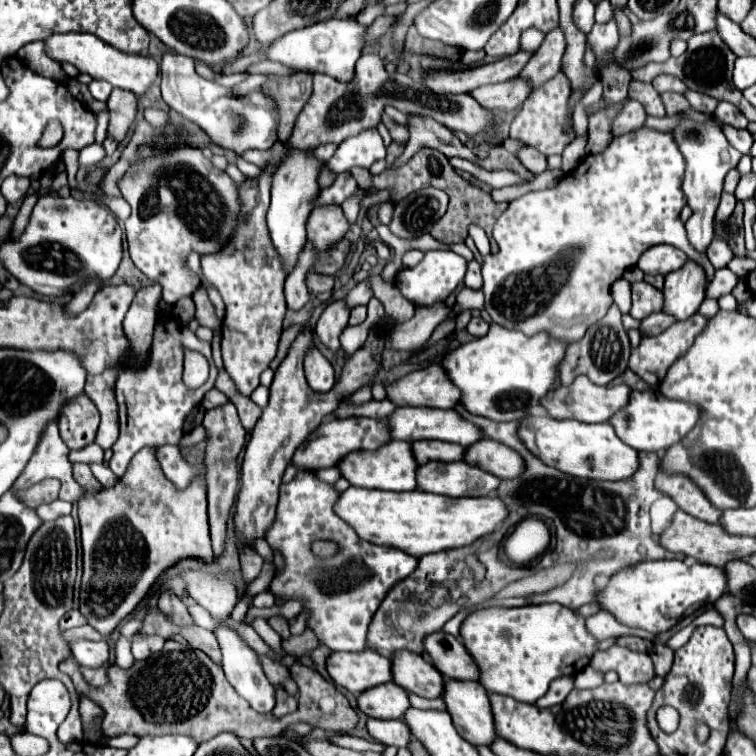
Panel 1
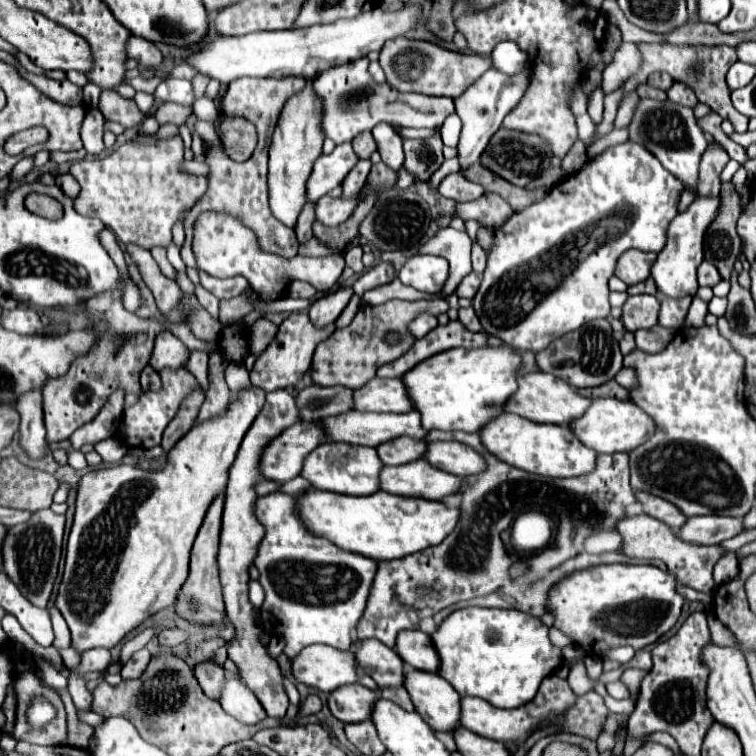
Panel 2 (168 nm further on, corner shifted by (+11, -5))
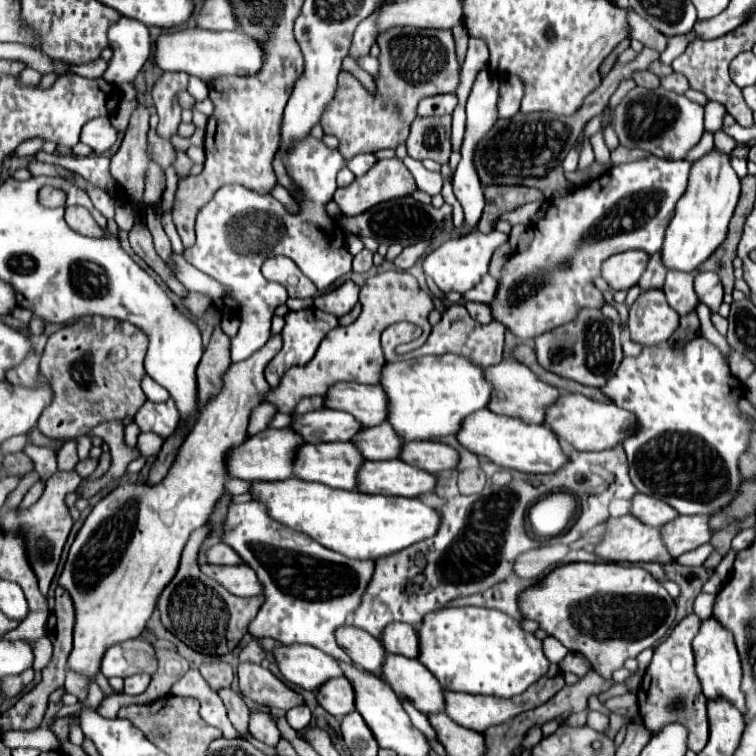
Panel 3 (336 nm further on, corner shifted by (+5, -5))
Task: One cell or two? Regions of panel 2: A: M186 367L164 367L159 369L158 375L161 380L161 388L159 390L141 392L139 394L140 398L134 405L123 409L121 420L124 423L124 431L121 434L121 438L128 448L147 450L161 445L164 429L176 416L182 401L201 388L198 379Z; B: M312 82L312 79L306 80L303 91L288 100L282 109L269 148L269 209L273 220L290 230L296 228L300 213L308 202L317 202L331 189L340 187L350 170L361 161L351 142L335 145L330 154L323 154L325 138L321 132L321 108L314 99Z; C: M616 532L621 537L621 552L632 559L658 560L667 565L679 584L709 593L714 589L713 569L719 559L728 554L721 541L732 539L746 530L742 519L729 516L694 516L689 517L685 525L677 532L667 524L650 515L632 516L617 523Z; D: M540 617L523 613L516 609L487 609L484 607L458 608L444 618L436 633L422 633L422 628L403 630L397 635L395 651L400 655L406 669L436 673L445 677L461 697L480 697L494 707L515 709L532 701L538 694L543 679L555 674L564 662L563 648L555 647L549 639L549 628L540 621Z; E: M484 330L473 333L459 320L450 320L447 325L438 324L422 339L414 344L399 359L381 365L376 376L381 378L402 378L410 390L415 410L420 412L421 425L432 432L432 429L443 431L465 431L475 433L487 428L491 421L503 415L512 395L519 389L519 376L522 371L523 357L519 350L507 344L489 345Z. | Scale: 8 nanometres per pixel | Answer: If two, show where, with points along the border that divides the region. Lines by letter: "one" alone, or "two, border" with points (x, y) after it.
A: one
B: two, border (322, 153), (314, 161), (307, 179), (306, 195), (310, 200)
C: two, border (677, 532), (683, 540), (688, 542), (720, 544)
D: two, border (431, 633), (430, 636), (439, 656), (439, 673)
E: two, border (487, 344), (476, 348), (456, 346), (436, 352), (421, 360), (400, 377)

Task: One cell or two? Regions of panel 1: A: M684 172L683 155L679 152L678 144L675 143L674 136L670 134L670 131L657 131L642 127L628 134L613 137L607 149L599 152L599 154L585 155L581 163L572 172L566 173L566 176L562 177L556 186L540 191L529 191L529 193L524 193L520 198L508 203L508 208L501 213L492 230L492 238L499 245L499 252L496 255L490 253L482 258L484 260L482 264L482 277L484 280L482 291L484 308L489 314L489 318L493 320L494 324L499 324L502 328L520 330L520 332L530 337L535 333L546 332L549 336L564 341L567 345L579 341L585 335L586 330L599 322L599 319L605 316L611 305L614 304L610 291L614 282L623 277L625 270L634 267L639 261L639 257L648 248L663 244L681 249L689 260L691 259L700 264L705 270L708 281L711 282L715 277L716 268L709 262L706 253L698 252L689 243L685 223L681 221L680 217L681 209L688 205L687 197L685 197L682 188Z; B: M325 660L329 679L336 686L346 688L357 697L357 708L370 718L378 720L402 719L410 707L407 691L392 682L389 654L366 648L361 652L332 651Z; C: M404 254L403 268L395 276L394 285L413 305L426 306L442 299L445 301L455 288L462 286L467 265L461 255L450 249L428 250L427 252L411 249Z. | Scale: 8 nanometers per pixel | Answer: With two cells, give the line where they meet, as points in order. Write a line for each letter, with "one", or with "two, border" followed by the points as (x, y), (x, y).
A: one
B: two, border (391, 681), (368, 687), (356, 695)
C: two, border (426, 252), (413, 266), (403, 267)

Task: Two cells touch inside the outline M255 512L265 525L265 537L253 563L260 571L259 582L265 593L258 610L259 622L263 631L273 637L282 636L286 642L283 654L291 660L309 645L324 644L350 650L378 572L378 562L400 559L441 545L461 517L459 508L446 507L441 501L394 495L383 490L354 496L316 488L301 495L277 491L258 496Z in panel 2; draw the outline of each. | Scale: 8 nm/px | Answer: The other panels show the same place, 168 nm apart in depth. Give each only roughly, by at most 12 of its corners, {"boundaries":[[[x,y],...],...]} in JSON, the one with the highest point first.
{"boundaries":[[[383,490],[299,495],[311,533],[376,562],[441,545],[461,517]],[[258,496],[263,631],[350,650],[378,562]]]}

